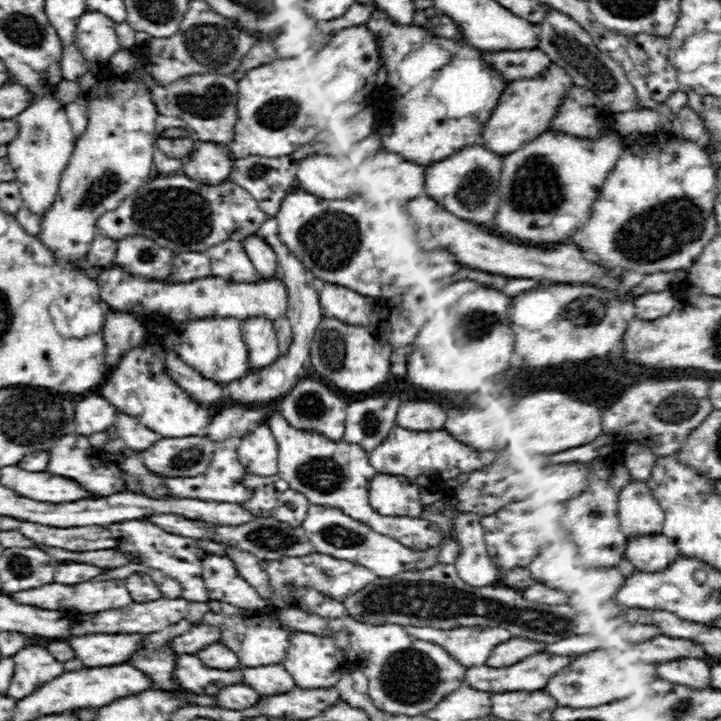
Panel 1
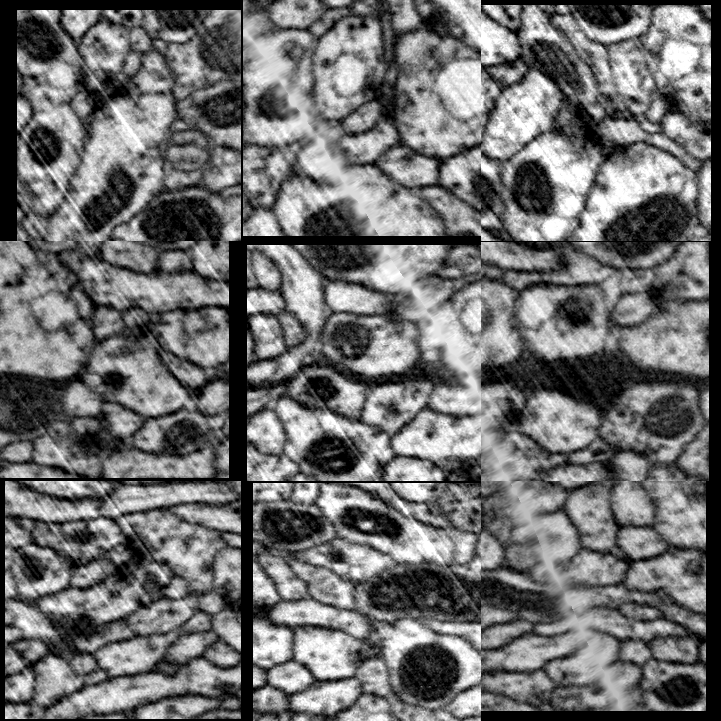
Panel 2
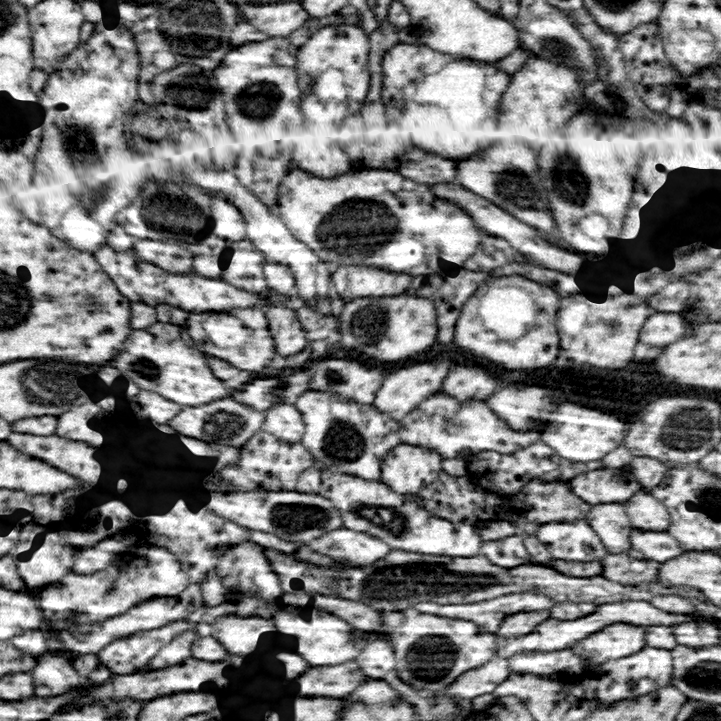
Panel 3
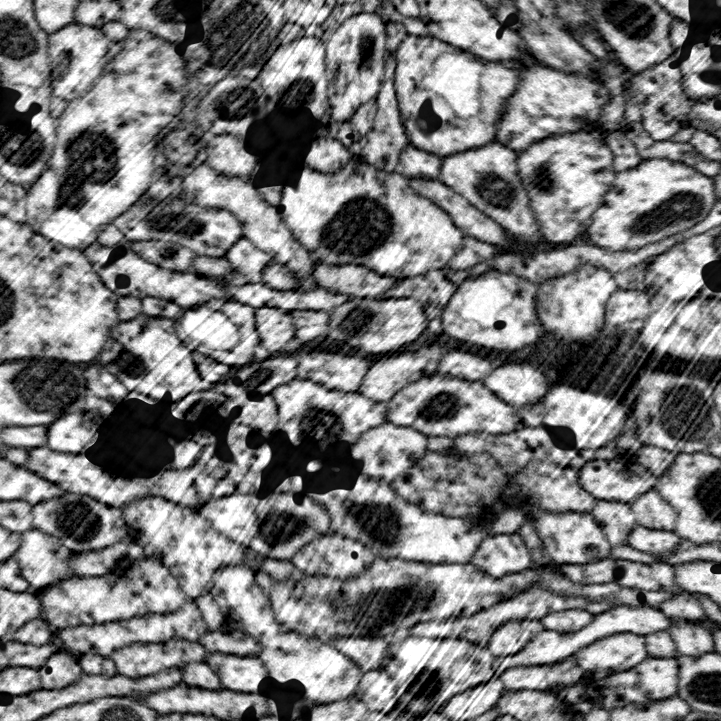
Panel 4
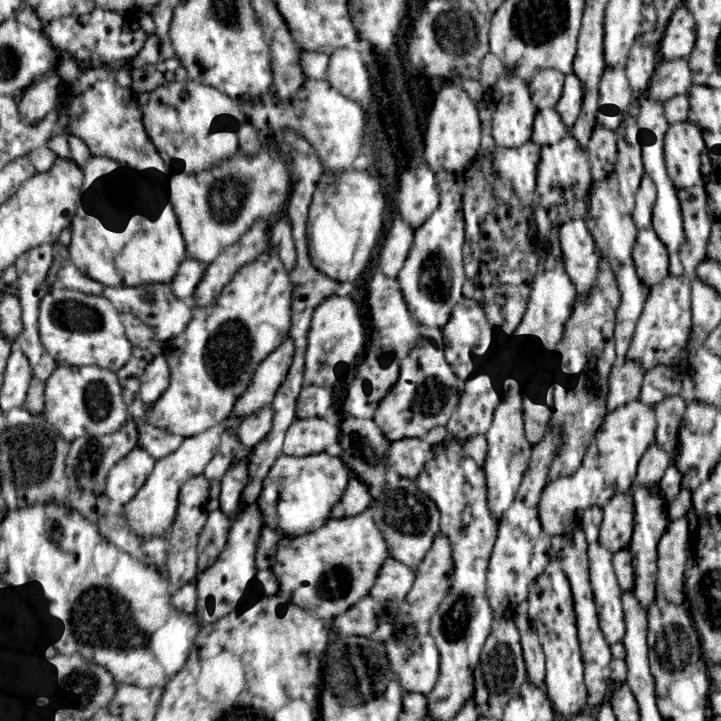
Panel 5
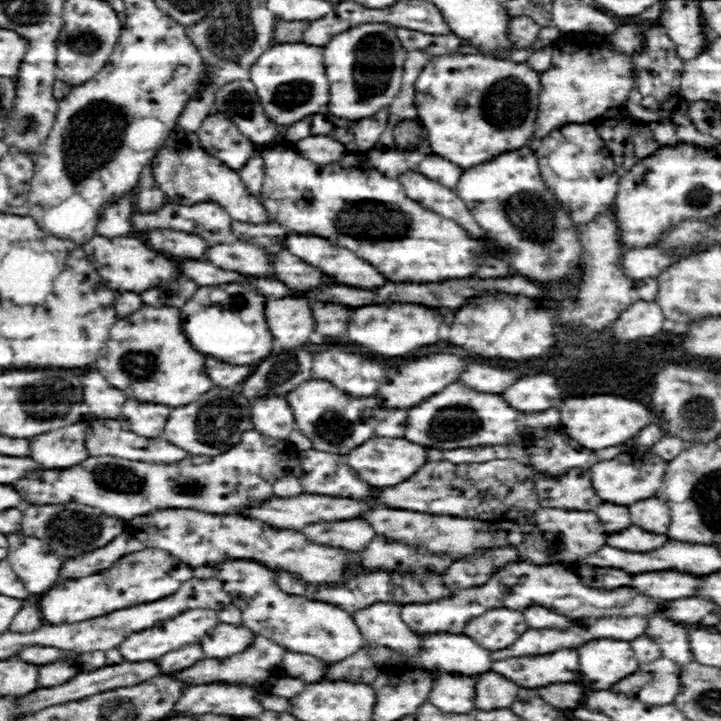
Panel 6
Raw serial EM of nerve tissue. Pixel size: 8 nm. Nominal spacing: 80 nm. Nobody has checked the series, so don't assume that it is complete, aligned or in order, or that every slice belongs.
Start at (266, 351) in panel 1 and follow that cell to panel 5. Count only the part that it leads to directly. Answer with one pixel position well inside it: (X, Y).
(309, 435)

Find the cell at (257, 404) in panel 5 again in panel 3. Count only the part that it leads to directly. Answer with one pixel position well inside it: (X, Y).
(353, 281)

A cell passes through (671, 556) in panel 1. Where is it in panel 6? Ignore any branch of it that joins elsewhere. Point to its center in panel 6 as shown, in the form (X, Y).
(635, 540)

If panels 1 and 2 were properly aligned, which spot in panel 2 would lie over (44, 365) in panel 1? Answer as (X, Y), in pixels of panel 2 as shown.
(24, 356)

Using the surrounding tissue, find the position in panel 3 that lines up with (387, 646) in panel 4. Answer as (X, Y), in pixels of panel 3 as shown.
(395, 616)

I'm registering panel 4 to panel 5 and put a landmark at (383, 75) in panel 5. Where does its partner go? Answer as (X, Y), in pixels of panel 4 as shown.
(628, 340)

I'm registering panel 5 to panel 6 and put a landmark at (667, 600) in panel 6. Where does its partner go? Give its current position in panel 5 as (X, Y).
(624, 83)

